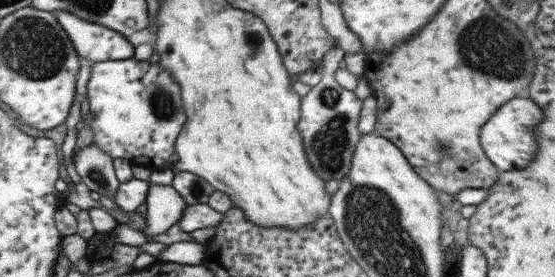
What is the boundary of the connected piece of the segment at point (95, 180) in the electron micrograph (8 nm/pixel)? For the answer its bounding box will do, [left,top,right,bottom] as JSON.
[72,142,120,200]

